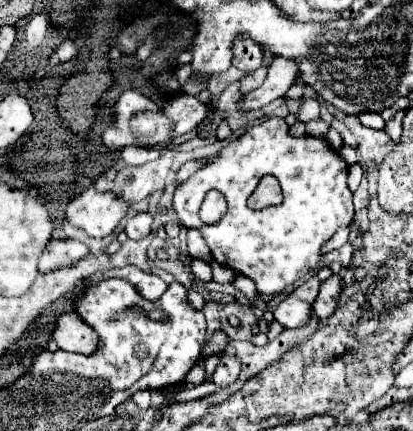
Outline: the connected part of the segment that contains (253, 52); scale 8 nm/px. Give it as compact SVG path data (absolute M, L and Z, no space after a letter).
M238 37L238 41L234 41L234 57L232 57L232 65L238 67L244 73L254 73L258 67L262 67L264 61L264 53L262 47L256 41L250 41L250 37Z

